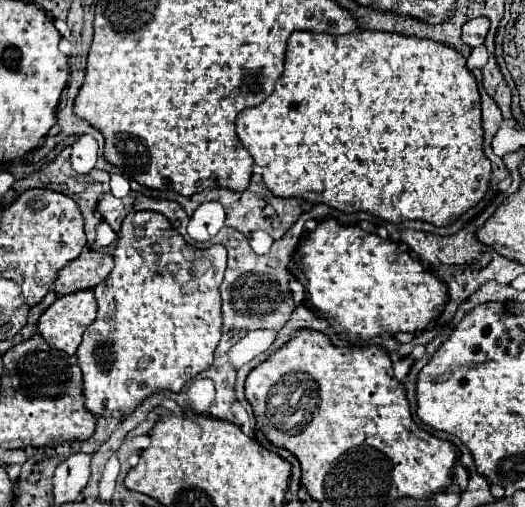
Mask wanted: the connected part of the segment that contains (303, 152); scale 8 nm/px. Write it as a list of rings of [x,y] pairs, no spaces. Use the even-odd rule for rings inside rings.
[[[354,30],[344,36],[332,34],[312,34],[312,32],[294,32],[288,40],[286,50],[286,66],[282,78],[276,82],[274,92],[260,106],[246,108],[246,112],[238,114],[236,132],[244,148],[252,154],[254,162],[262,166],[262,180],[274,196],[280,198],[310,198],[320,196],[320,204],[328,204],[344,214],[352,212],[370,212],[388,222],[400,224],[406,220],[424,220],[434,226],[450,226],[458,220],[466,210],[476,206],[490,188],[490,160],[482,152],[482,110],[480,110],[480,94],[478,84],[472,72],[466,68],[466,60],[460,52],[450,46],[438,44],[434,40],[420,40],[402,34],[390,32],[368,32]]]

